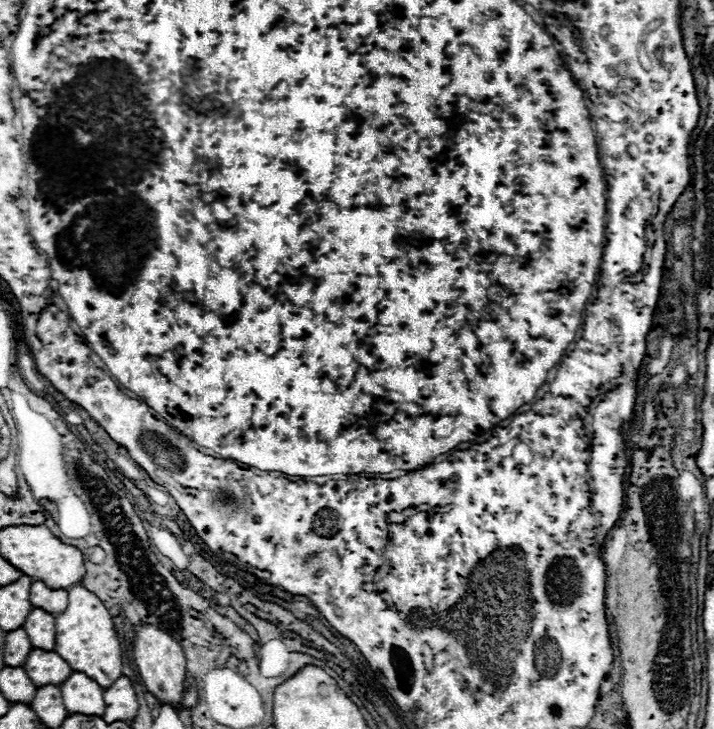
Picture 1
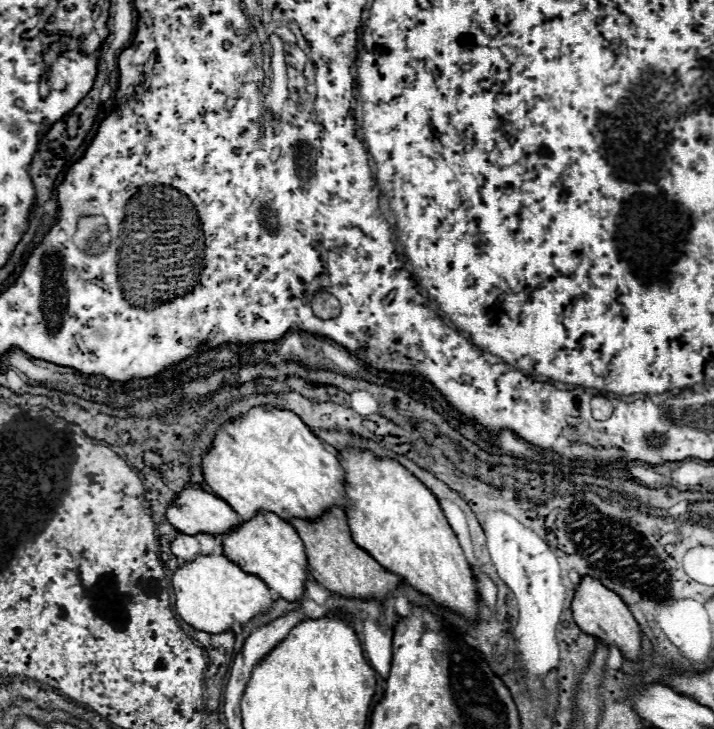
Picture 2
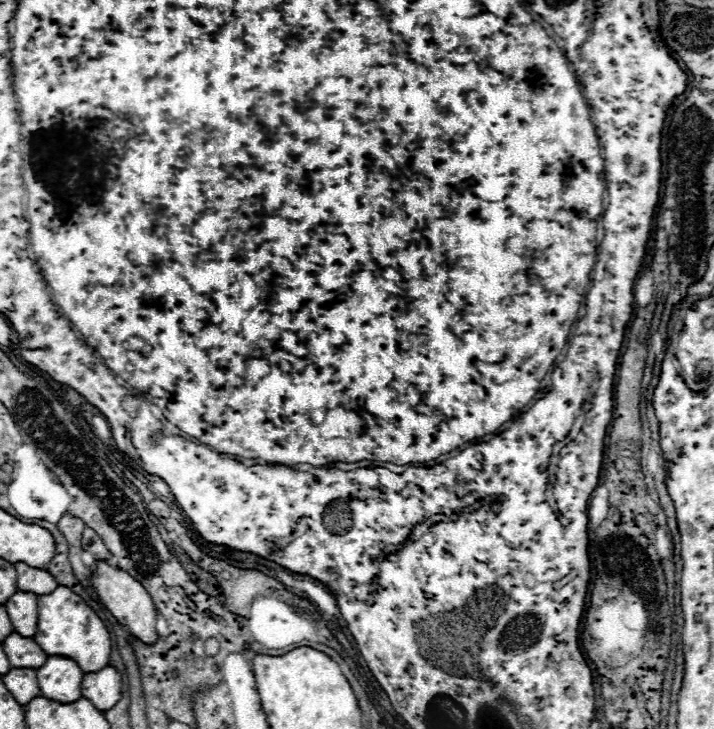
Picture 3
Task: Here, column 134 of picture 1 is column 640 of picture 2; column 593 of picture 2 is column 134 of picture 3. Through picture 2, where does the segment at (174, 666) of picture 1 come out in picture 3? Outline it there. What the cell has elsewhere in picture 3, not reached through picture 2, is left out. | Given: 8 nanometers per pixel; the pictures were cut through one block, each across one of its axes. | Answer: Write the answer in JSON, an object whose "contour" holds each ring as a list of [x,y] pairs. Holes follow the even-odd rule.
{"contour":[[[98,560],[96,562],[96,568],[94,572],[90,574],[90,582],[92,582],[92,588],[94,592],[98,594],[100,602],[108,608],[108,612],[136,638],[140,638],[142,642],[146,644],[152,644],[158,640],[158,634],[156,634],[156,610],[154,610],[154,604],[152,604],[152,598],[148,596],[148,592],[142,588],[142,584],[128,576],[128,572],[120,570],[120,568],[114,568],[110,566],[108,562],[104,560]]]}

